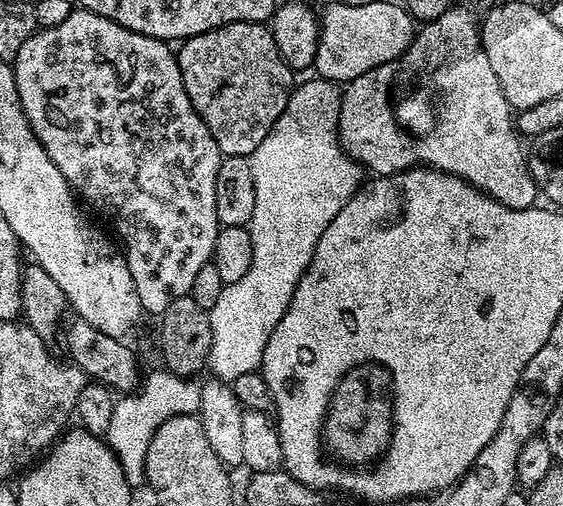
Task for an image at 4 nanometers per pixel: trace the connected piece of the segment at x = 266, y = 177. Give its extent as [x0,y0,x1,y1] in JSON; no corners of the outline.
[208,78,364,381]

